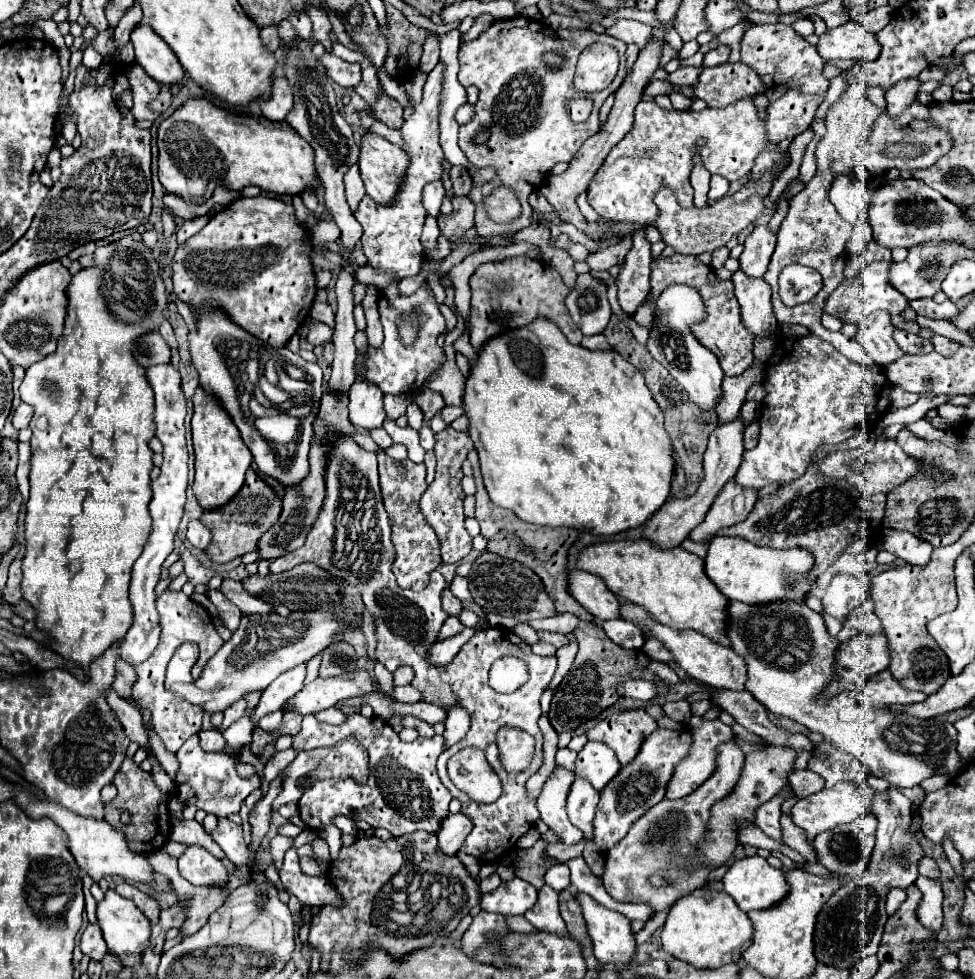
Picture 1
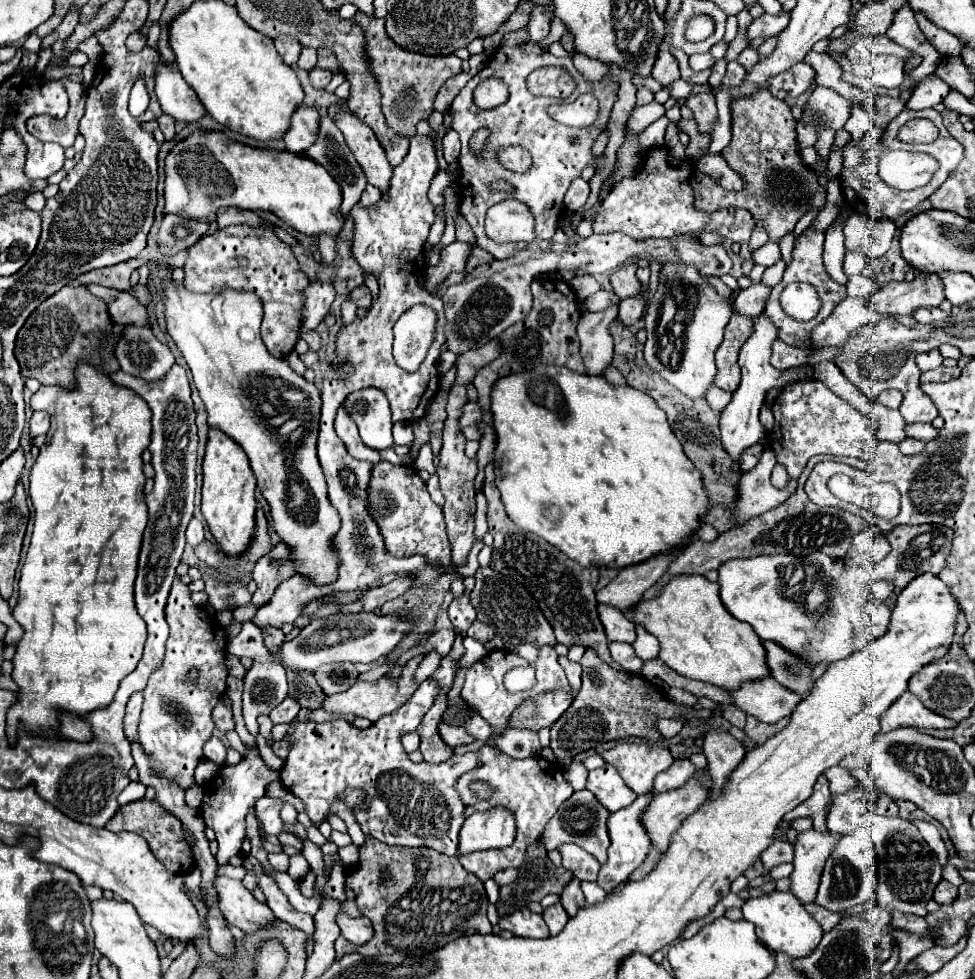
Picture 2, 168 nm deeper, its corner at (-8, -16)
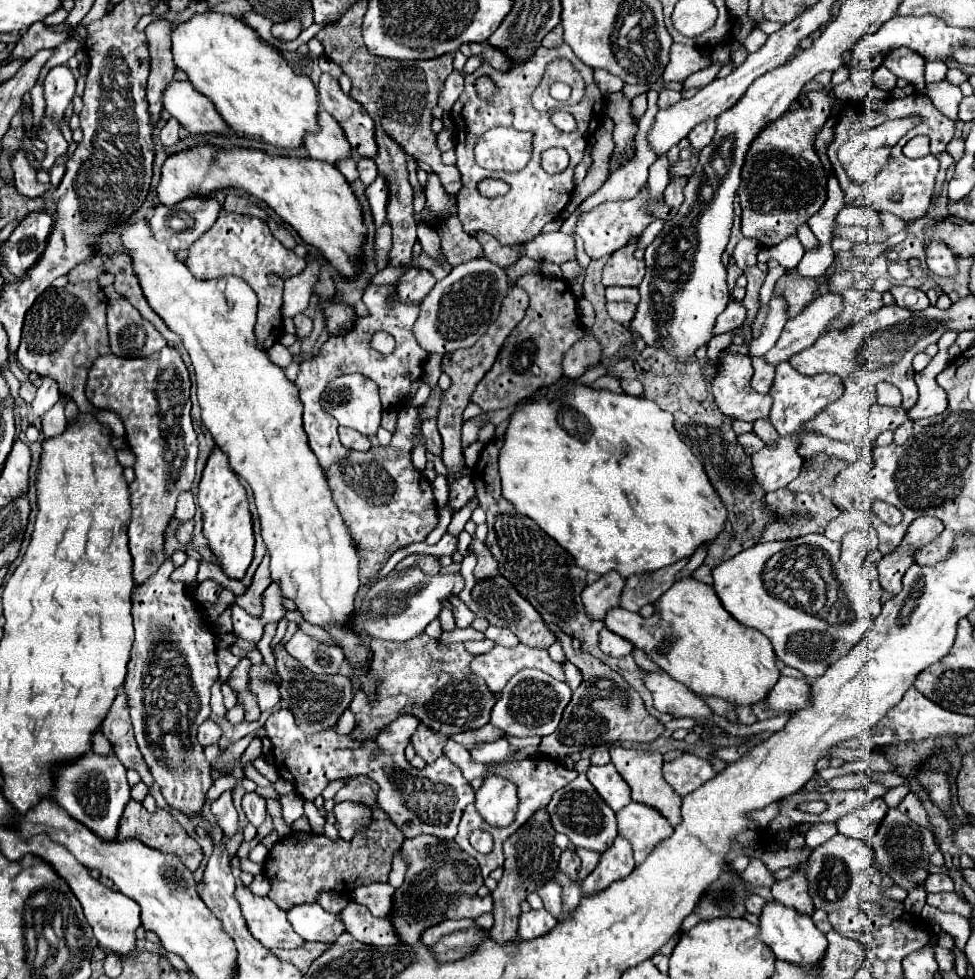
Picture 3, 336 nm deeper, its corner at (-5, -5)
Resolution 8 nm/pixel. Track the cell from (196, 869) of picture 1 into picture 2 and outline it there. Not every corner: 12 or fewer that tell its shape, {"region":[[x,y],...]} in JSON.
{"region":[[214,878],[218,908],[244,932],[274,920],[240,880]]}

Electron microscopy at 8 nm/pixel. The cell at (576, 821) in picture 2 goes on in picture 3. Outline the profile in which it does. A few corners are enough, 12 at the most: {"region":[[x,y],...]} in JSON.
{"region":[[585,775],[549,801],[555,831],[603,853],[617,837],[613,809]]}

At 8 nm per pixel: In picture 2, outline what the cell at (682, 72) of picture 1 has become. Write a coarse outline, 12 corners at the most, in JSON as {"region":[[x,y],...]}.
{"region":[[708,92],[692,94],[686,106],[702,132],[712,130],[716,100]]}

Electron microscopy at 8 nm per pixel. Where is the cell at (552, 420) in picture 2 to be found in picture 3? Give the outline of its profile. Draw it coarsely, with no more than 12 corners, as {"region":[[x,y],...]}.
{"region":[[585,385],[511,417],[503,497],[581,569],[691,557],[727,509],[671,413]]}

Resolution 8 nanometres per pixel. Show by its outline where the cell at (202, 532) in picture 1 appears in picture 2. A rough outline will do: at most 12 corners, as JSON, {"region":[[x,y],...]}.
{"region":[[192,518],[186,542],[196,548],[204,540],[204,526]]}

